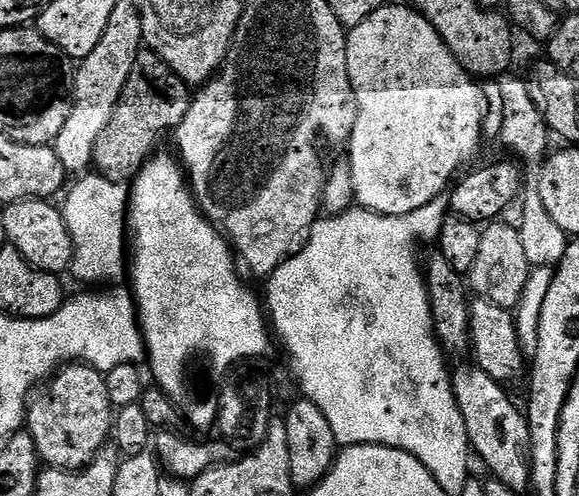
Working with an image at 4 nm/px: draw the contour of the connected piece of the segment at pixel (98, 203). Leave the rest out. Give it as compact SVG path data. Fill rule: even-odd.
M97 173L81 176L62 203L62 218L71 236L73 257L69 272L78 281L87 281L87 286L98 287L101 281L114 281L128 269L128 204L129 192L121 182L110 181Z

